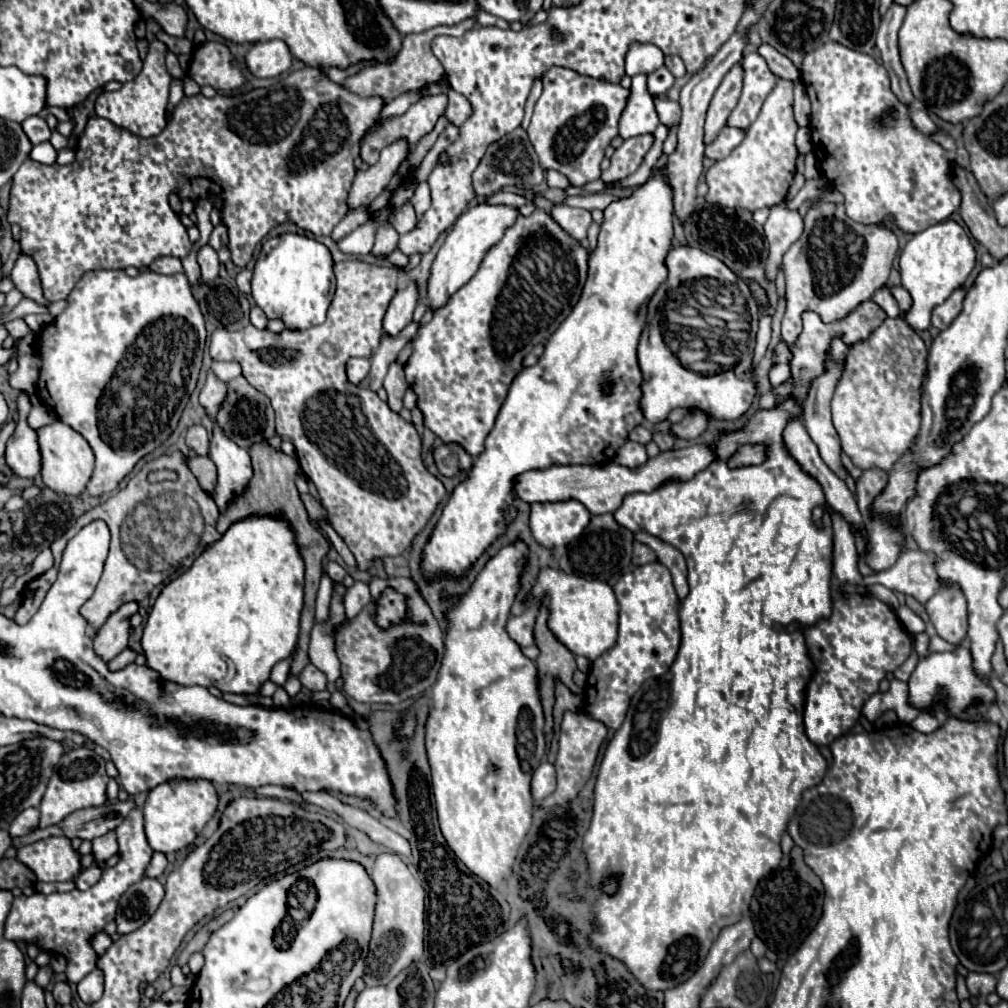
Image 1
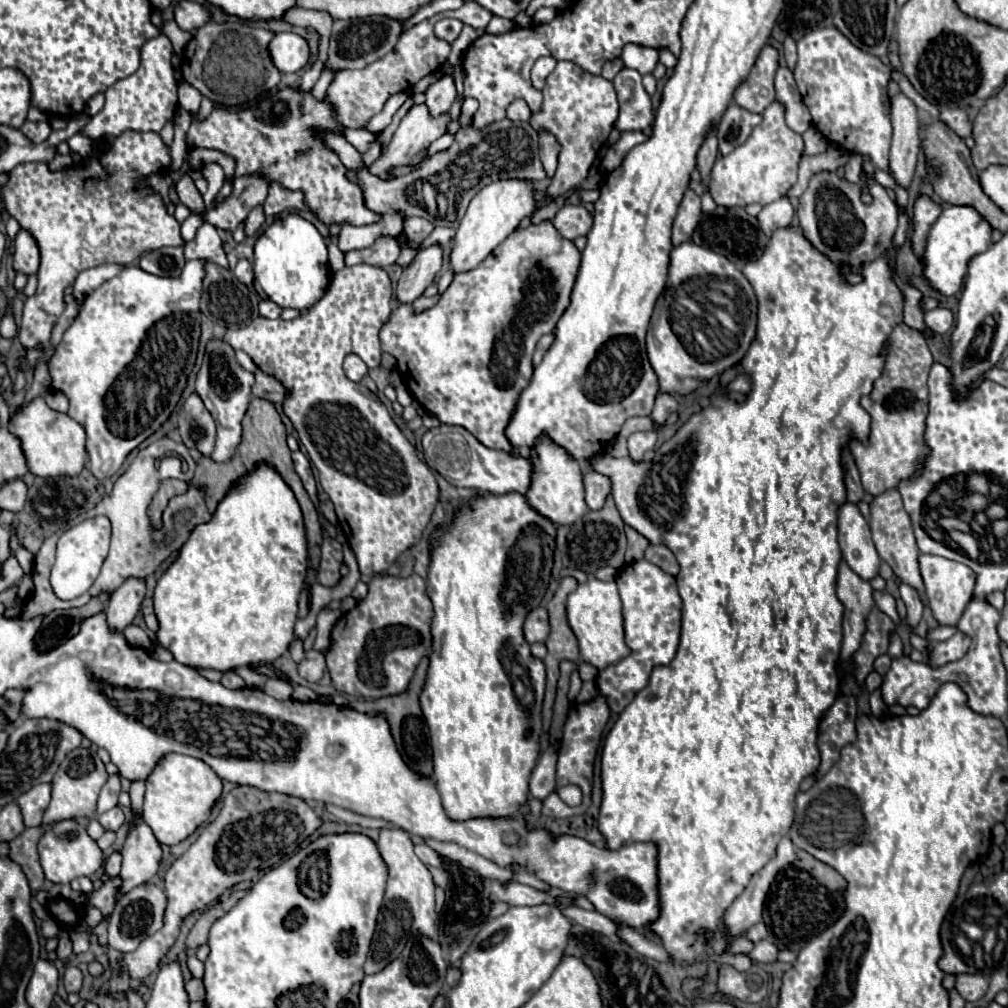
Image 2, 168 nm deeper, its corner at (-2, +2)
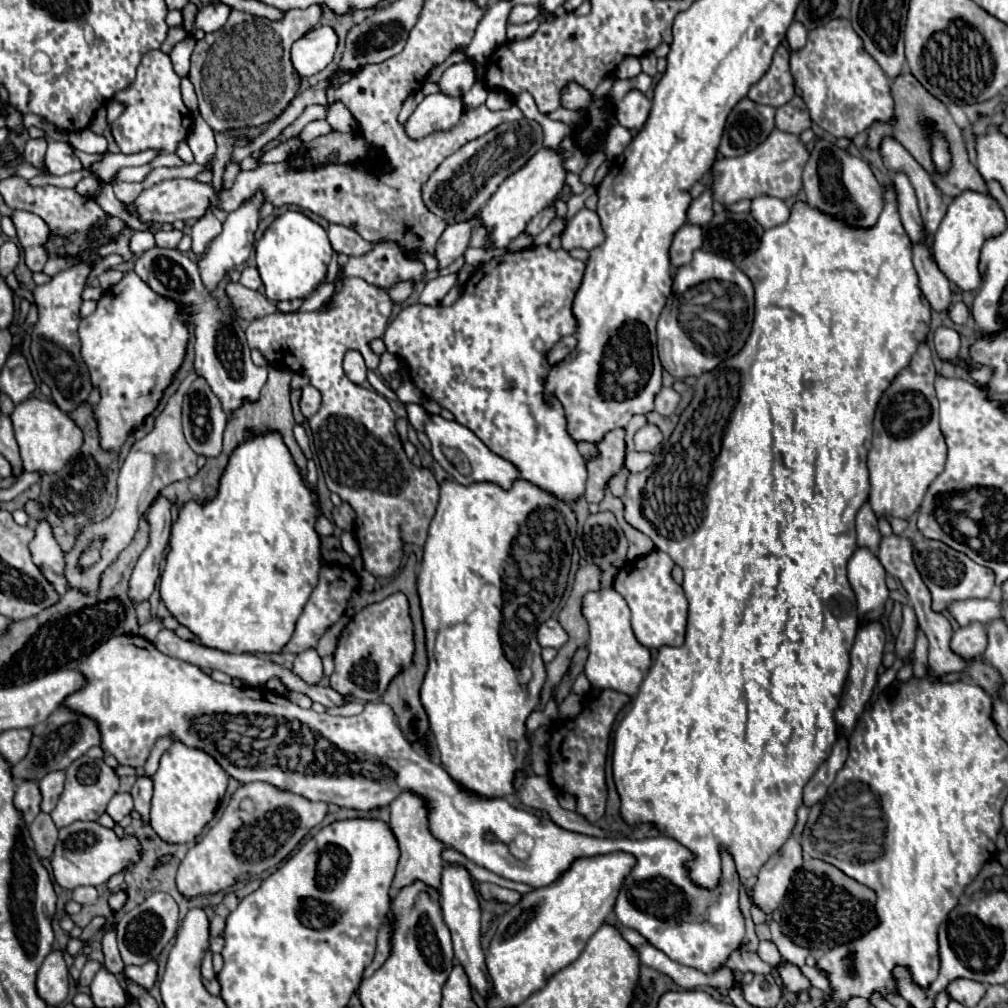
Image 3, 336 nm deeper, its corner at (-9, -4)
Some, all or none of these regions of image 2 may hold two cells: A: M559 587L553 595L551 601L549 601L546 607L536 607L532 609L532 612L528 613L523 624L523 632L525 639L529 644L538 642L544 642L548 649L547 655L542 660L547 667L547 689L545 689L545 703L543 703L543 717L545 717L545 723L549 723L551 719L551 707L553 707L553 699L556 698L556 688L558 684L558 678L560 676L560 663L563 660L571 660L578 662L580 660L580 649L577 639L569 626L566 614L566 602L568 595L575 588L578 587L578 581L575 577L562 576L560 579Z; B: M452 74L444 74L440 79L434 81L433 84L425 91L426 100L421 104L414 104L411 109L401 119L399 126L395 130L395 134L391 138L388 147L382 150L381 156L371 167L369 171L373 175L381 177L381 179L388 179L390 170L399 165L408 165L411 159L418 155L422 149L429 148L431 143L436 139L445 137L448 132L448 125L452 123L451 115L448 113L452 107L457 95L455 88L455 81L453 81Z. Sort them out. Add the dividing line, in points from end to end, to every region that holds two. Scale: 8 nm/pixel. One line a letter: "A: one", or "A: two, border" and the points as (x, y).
A: two, border (546, 607), (549, 631), (544, 641)
B: two, border (424, 102), (428, 110), (435, 116), (447, 112)

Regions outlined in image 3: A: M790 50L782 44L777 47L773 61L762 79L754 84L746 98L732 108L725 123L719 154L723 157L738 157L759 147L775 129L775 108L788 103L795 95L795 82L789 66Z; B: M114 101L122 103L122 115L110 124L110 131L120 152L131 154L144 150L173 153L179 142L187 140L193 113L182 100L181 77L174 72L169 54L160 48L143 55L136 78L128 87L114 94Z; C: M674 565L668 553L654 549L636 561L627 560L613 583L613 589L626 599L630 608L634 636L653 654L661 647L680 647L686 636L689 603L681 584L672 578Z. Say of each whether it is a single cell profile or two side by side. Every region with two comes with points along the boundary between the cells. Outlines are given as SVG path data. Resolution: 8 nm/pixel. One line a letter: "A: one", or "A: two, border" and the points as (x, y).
A: two, border (747, 97), (756, 103), (766, 104), (774, 108)
B: one
C: one

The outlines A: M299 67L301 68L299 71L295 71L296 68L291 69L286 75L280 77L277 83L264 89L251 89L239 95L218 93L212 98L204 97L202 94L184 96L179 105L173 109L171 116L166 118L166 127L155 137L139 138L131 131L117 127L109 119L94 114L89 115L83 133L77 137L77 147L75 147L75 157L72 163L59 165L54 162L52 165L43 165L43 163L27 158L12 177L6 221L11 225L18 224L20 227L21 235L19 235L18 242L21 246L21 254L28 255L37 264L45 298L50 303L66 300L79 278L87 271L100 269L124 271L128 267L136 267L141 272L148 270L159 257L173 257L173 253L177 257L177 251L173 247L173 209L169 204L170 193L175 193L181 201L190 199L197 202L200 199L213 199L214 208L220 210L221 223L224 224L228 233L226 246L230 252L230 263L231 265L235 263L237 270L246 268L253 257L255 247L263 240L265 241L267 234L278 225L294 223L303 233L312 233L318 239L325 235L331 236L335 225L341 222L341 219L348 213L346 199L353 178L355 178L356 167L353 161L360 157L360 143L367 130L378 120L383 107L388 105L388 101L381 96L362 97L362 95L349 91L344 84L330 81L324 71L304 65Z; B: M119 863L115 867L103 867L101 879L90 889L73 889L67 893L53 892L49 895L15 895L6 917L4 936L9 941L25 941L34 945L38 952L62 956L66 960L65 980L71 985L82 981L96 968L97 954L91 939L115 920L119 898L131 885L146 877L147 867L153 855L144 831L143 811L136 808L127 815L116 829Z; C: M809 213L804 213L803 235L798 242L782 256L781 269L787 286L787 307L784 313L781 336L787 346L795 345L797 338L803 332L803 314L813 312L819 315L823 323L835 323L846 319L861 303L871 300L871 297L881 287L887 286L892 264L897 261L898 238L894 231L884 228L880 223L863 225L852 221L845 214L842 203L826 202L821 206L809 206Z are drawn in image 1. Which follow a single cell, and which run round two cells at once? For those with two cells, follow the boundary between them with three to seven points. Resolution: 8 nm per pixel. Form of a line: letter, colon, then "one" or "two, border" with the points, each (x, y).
A: one
B: one
C: one

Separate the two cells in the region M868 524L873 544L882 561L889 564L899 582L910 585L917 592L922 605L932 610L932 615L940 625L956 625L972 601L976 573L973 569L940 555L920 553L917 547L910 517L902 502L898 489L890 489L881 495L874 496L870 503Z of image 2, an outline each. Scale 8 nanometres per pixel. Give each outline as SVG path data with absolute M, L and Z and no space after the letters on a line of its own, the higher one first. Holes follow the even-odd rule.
M890 489L890 491L885 491L881 495L874 496L870 507L871 515L869 516L868 524L871 530L873 544L875 545L875 549L877 549L879 557L886 564L889 564L897 580L906 583L906 585L910 585L910 588L917 592L922 605L928 606L925 584L923 578L921 578L918 564L920 552L917 547L909 514L905 512L898 489Z
M920 553L918 558L921 578L925 584L925 591L928 598L928 607L932 610L932 615L940 625L956 625L972 601L974 592L976 573L973 569L940 555Z

